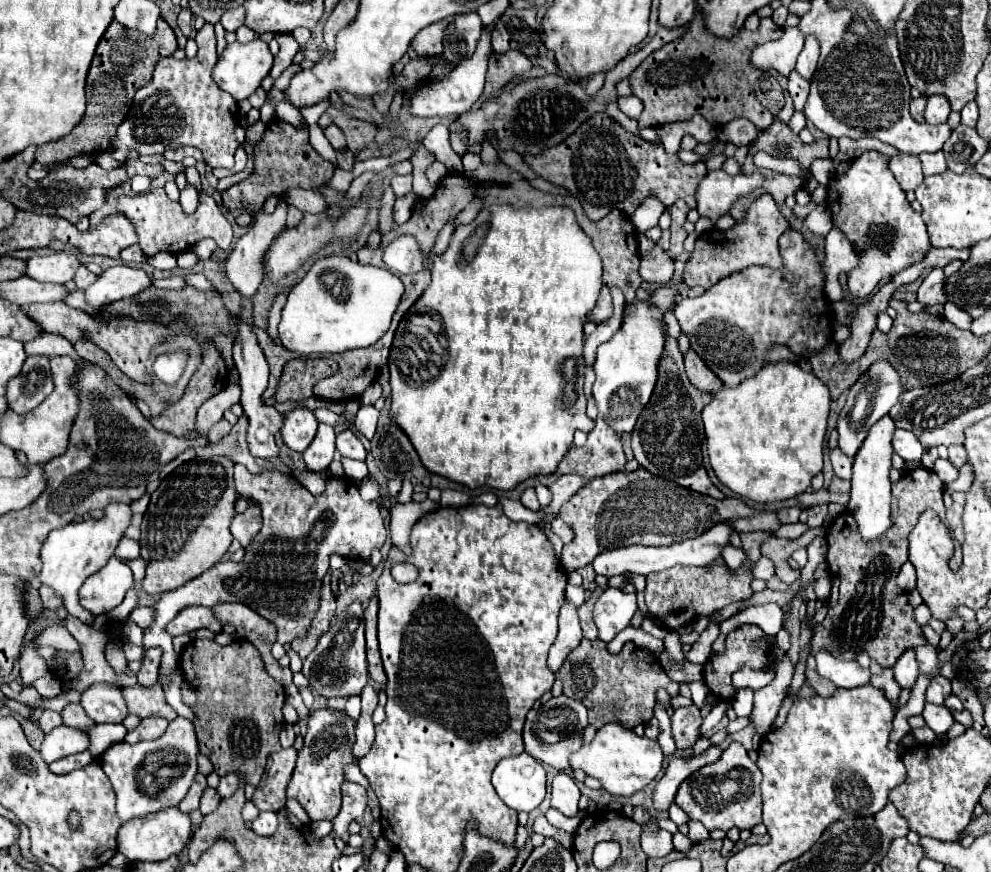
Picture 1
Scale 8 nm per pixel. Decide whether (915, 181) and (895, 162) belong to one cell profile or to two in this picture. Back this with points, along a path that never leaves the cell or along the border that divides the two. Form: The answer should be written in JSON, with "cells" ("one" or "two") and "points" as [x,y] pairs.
{"cells":"one","points":[[905,170]]}

